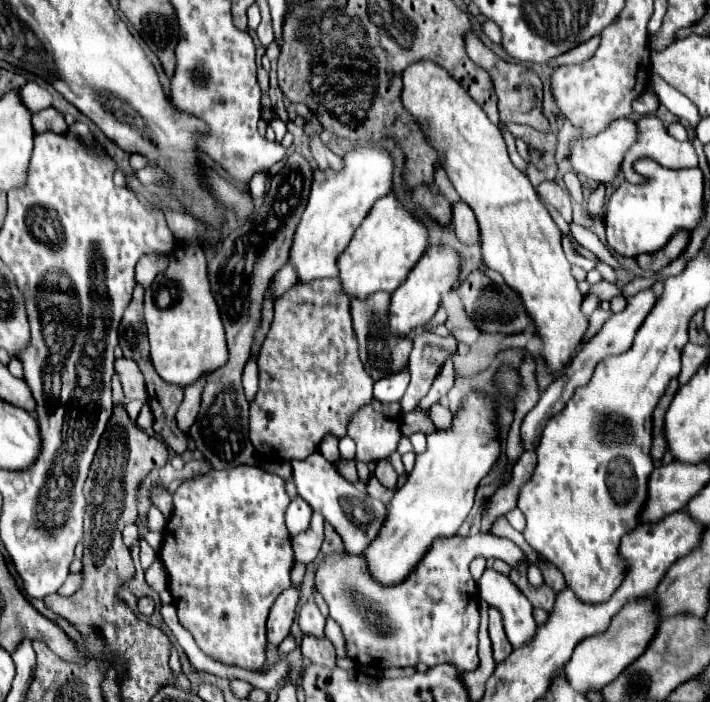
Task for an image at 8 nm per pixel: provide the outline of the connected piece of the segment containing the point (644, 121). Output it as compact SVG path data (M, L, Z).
M645 116L639 122L639 144L635 144L635 148L631 148L631 152L627 152L627 160L623 162L623 174L625 180L635 184L635 170L631 168L639 158L651 158L655 160L659 166L663 168L691 168L693 166L693 146L691 142L677 142L675 138L671 138L665 130L665 126L661 124L661 120L657 120L655 116Z

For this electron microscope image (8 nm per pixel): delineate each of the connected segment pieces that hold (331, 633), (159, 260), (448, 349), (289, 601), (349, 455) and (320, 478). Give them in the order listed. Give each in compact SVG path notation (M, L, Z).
M327 618L327 624L325 624L325 636L333 642L333 646L335 646L335 650L337 650L337 656L345 656L345 640L343 640L341 628L335 626L331 618Z
M147 254L147 256L143 256L139 260L137 268L135 268L137 282L143 284L143 288L147 288L153 282L153 278L167 268L167 264L169 264L169 260L167 260L165 254Z
M417 334L413 342L413 352L409 358L411 379L405 396L401 398L403 414L411 412L421 398L427 395L435 376L439 374L445 360L457 352L457 342L453 336L441 338L435 334Z
M289 588L287 592L283 592L273 608L271 608L271 614L269 614L269 620L267 620L267 642L271 644L281 644L287 634L289 634L289 628L293 624L293 618L295 618L295 606L297 606L297 600L299 600L299 588Z
M345 436L345 438L339 442L339 454L341 454L339 458L345 460L345 462L347 462L347 460L353 460L353 458L355 458L355 442Z
M319 452L311 454L305 460L289 460L289 464L293 470L293 482L297 486L299 496L311 506L313 512L323 514L323 518L337 530L337 534L343 538L347 552L361 554L379 534L387 518L387 506L375 498L369 498L367 492L357 490L357 486L345 480L331 462L319 456Z

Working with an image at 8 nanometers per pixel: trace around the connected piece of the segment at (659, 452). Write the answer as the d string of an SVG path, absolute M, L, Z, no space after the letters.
M673 378L665 390L665 396L661 396L661 400L653 412L653 460L655 460L655 464L661 464L665 450L667 450L665 432L663 432L663 418L665 418L665 412L669 408L669 402L673 400L677 388L679 388L679 382L677 382L677 378Z

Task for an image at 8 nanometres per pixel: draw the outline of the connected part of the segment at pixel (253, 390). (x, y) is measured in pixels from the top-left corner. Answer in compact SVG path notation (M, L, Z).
M249 360L243 372L243 386L245 386L245 396L249 402L253 402L257 394L257 362Z

